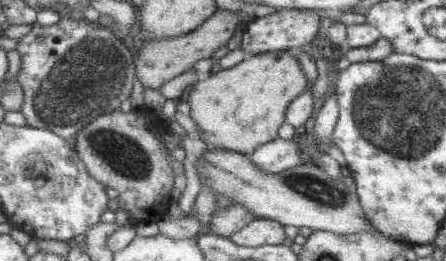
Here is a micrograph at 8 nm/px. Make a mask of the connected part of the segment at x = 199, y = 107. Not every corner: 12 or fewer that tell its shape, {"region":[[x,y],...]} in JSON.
{"region":[[295,51],[247,56],[188,94],[196,137],[253,156],[307,91]]}

